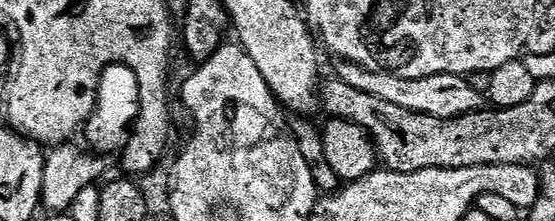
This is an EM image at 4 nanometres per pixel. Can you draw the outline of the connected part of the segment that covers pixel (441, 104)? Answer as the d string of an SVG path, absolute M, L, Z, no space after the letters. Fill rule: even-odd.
M350 61L337 63L337 79L345 85L355 87L361 93L383 99L394 106L413 113L428 114L429 117L441 120L455 119L466 114L477 113L484 104L484 96L474 90L471 81L458 75L429 75L428 78L406 79L399 75L388 75L387 72L368 72L358 64Z

